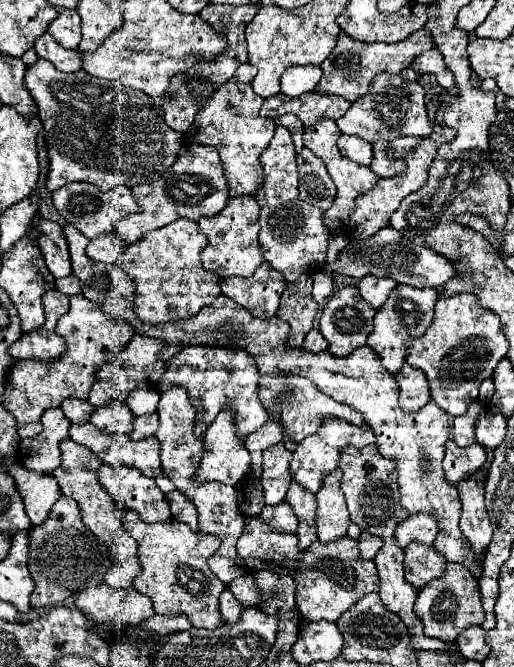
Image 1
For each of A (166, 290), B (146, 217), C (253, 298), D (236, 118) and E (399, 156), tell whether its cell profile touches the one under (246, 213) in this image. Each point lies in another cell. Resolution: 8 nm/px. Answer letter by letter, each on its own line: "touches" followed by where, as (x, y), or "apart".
A: touches (202, 252)
B: touches (216, 213)
C: touches (243, 276)
D: touches (242, 195)
E: apart

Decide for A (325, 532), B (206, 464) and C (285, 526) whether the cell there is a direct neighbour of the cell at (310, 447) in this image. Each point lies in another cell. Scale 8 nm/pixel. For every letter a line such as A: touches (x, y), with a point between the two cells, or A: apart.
A: touches (324, 478)
B: apart
C: apart

